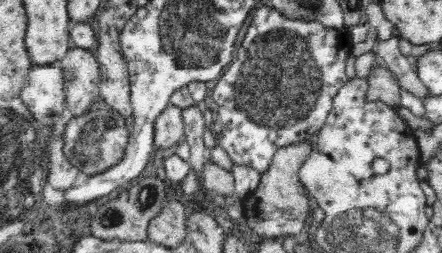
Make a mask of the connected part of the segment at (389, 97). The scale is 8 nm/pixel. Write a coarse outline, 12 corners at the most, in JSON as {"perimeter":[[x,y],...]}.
{"perimeter":[[375,65],[366,78],[369,100],[400,106],[402,87]]}

